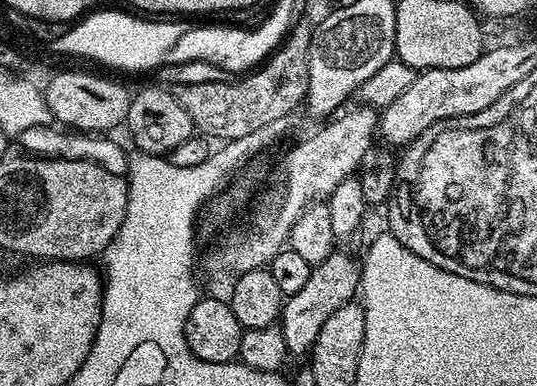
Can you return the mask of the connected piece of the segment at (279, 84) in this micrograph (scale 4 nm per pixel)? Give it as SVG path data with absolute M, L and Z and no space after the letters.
M297 20L292 23L289 33L284 37L280 46L269 55L267 61L260 68L246 73L238 82L185 82L182 86L174 85L172 92L187 108L187 116L191 116L194 131L200 132L210 140L228 140L247 136L263 128L263 124L271 124L271 120L289 118L292 110L302 105L305 101L305 49L311 39L312 21Z

